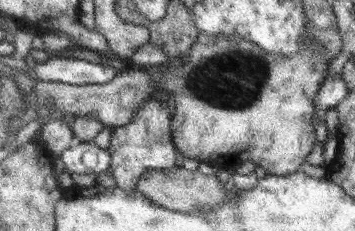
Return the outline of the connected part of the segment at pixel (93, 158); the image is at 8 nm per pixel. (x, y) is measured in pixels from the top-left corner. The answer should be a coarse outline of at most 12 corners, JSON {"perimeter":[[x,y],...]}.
{"perimeter":[[94,141],[61,151],[65,169],[72,173],[107,171],[109,148]]}

